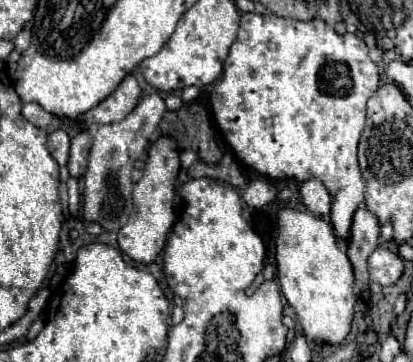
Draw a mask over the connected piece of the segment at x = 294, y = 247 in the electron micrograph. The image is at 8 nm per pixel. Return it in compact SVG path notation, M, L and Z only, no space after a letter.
M282 208L278 212L278 224L278 280L282 294L296 312L296 322L300 324L306 340L312 344L342 344L344 338L350 334L358 300L358 295L354 294L354 272L346 252L338 248L332 226L310 212Z

